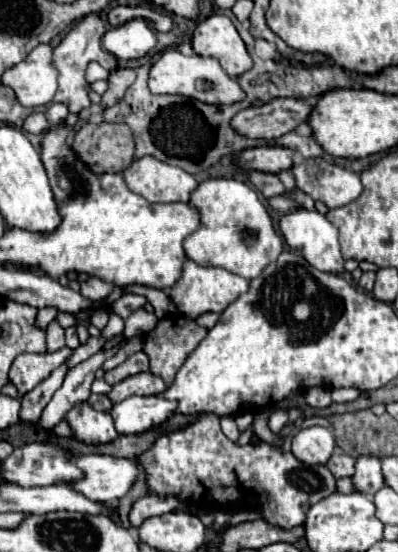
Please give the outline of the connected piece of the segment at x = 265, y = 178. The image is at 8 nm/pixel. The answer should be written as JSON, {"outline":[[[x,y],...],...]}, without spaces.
{"outline":[[[253,171],[251,173],[251,183],[257,187],[259,193],[263,193],[267,199],[269,197],[275,197],[275,195],[285,195],[287,189],[283,187],[283,183],[279,181],[277,175],[271,175],[271,173],[259,173],[259,171]]]}

